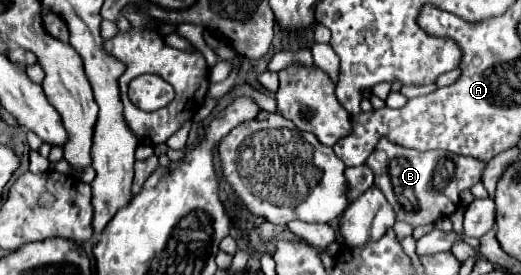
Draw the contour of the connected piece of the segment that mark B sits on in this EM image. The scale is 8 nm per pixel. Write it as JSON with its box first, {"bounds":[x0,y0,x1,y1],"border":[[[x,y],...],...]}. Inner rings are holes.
{"bounds":[367,138,485,226],"border":[[[381,138],[377,142],[367,164],[375,174],[375,186],[383,190],[385,198],[395,208],[397,218],[413,226],[431,224],[453,214],[459,204],[459,194],[477,184],[485,170],[485,162],[471,156],[459,156],[445,150],[419,152],[395,144],[389,138]]]}

